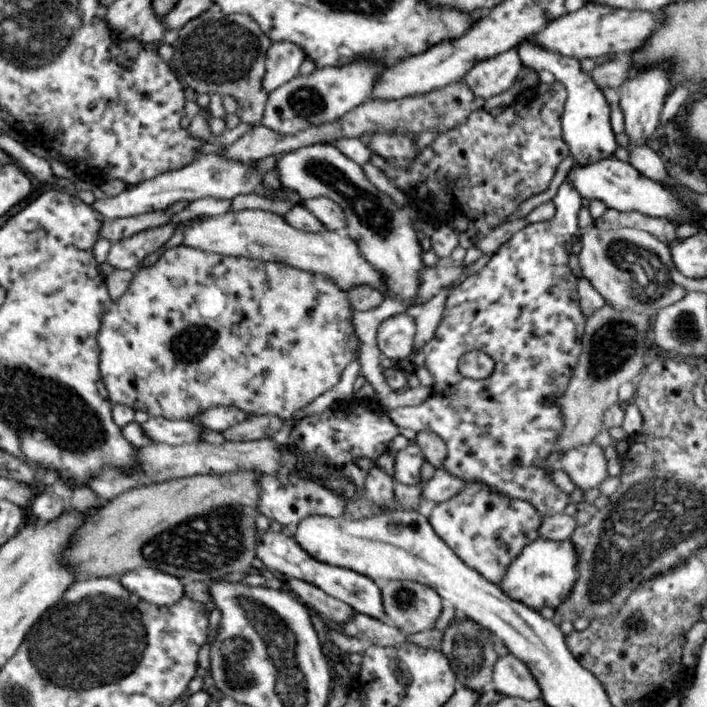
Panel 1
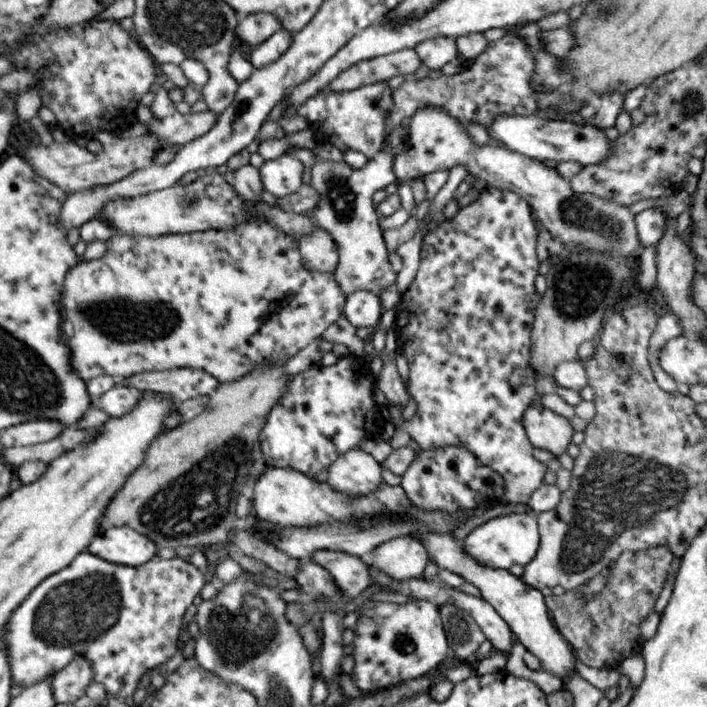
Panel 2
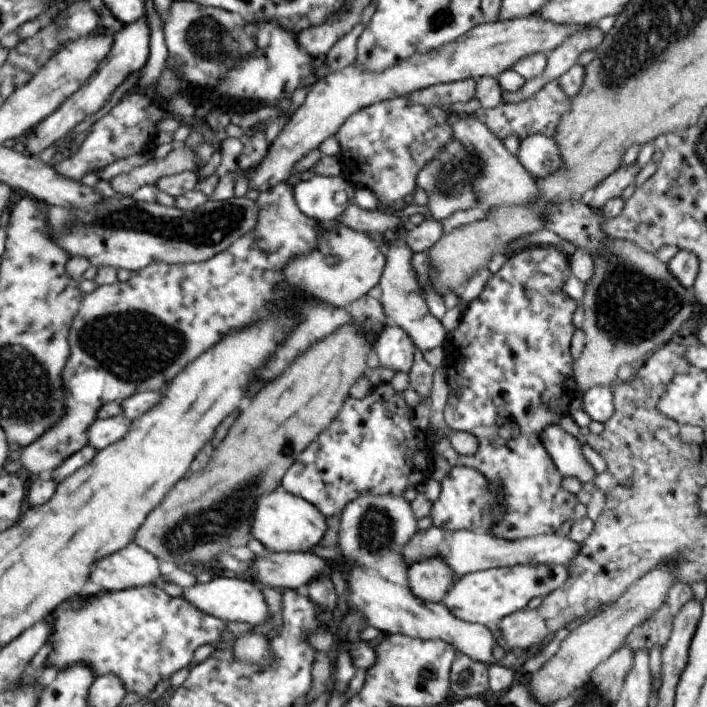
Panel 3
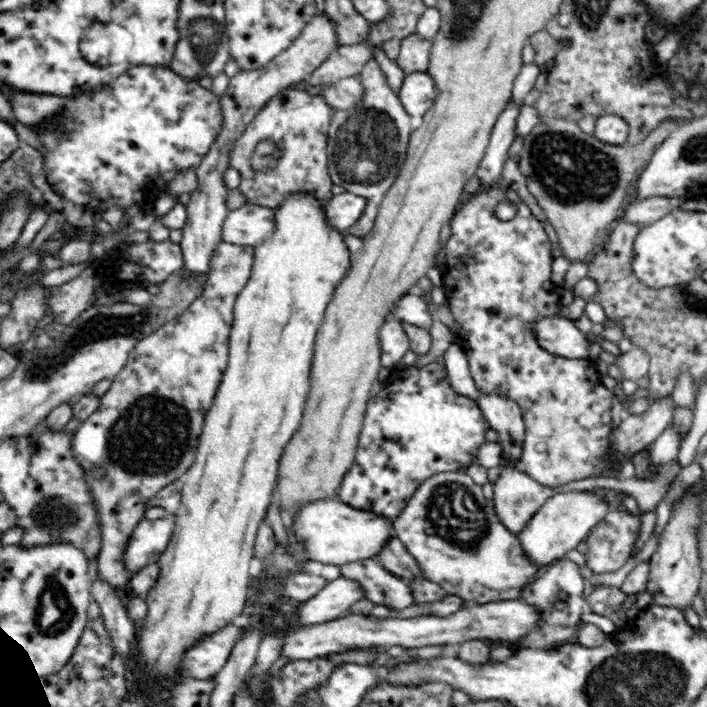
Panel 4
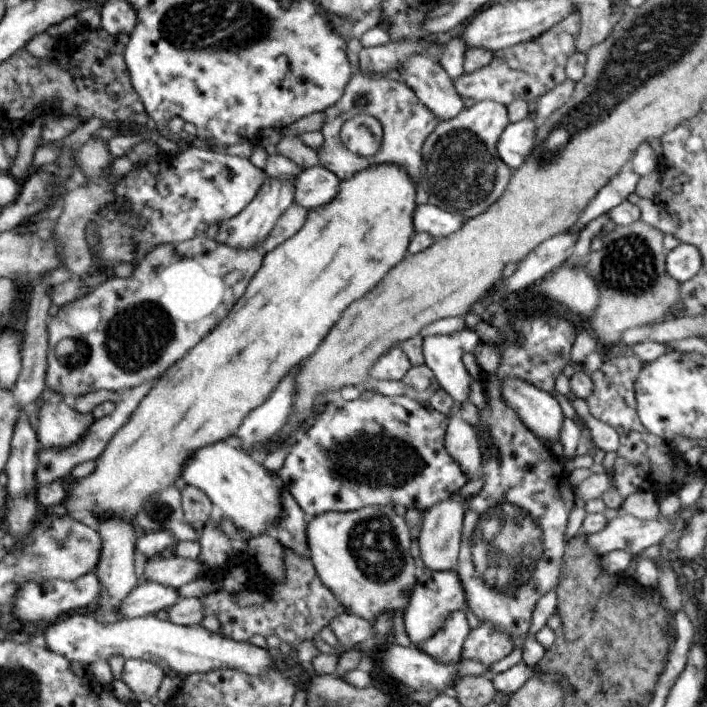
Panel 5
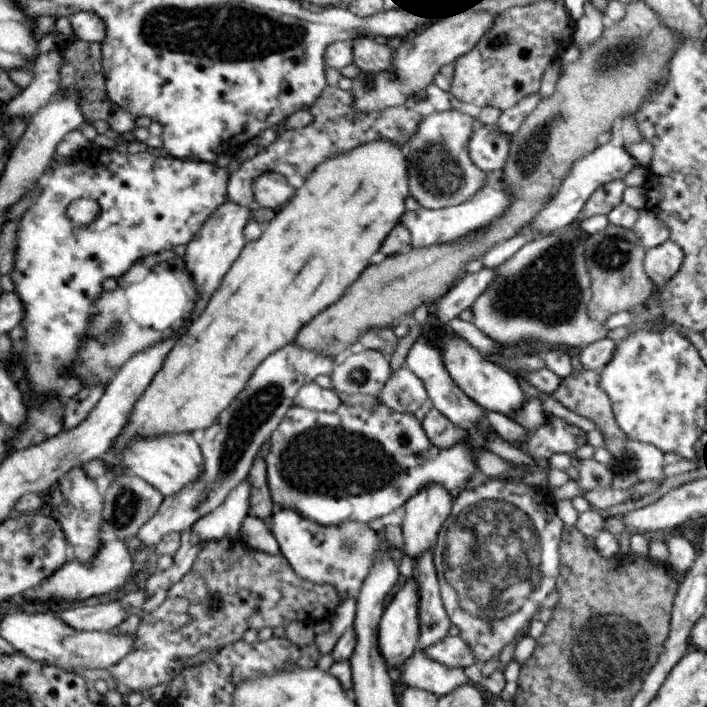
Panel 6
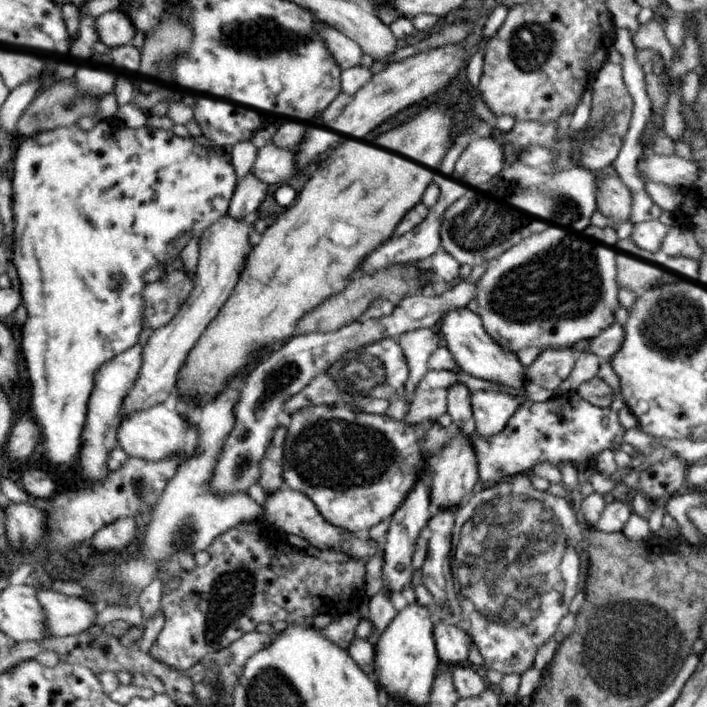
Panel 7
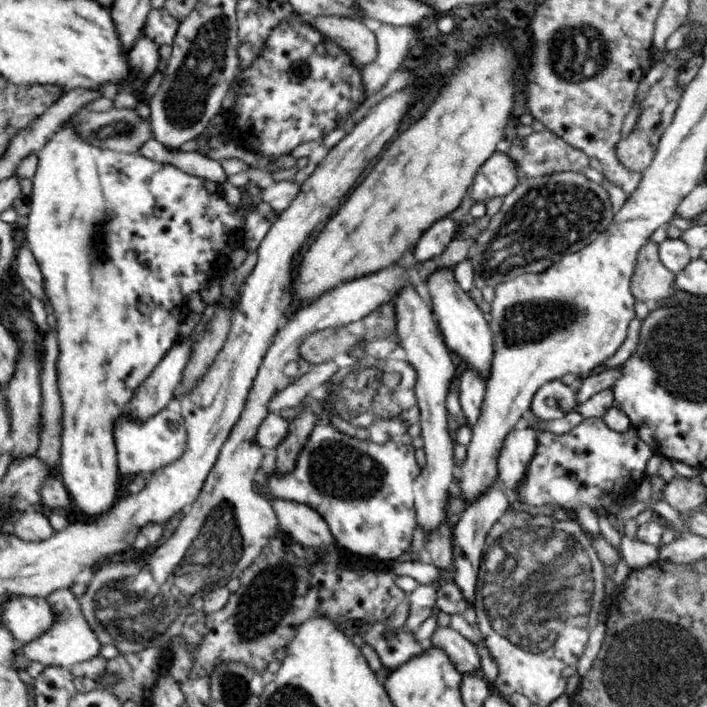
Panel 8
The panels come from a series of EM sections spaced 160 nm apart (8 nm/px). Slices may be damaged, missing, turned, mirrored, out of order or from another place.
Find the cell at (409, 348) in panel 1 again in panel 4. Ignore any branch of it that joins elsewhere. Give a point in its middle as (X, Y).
(395, 343)

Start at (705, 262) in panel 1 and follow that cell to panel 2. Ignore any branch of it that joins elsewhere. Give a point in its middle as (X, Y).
(651, 225)

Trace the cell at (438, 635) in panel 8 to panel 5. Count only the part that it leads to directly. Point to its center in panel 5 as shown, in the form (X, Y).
(485, 645)

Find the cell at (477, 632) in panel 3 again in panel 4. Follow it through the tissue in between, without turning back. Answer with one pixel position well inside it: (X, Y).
(448, 527)

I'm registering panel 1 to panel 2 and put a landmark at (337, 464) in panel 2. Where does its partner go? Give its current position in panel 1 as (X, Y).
(358, 499)

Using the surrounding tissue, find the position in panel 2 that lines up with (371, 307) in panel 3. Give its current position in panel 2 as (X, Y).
(334, 280)

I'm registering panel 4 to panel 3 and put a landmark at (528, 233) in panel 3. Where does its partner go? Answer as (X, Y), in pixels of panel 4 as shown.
(459, 169)

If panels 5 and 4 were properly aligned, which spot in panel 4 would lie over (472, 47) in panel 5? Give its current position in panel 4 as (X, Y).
(328, 26)

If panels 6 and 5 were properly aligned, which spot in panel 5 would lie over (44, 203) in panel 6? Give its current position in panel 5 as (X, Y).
(68, 196)

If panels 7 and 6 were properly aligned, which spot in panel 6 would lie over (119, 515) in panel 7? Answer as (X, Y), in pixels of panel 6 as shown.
(98, 524)

